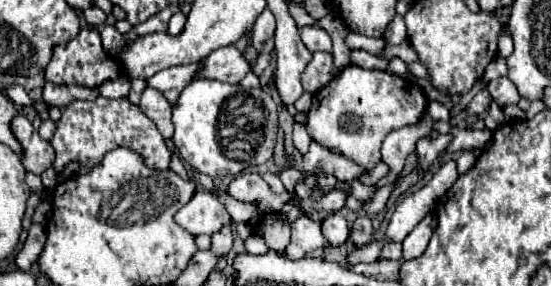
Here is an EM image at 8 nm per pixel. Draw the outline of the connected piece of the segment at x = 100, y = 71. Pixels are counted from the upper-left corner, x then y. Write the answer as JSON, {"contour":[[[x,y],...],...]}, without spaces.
{"contour":[[[87,26],[83,28],[77,38],[73,38],[69,44],[59,46],[53,50],[53,58],[49,66],[45,68],[45,80],[53,82],[57,86],[61,84],[75,84],[75,86],[89,86],[89,88],[99,88],[105,80],[115,80],[119,76],[127,76],[125,66],[121,64],[119,58],[113,54],[107,54],[107,50],[101,44],[101,34],[97,28]]]}

